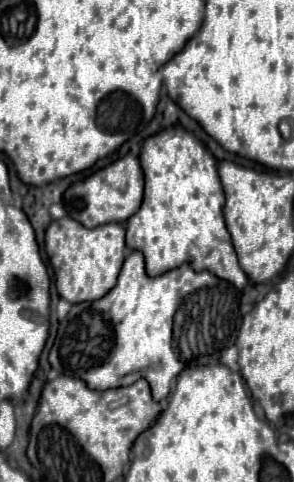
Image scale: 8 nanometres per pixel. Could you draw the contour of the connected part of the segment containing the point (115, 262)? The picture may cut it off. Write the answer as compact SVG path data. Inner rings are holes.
M64 217L52 221L46 229L46 253L50 255L50 265L56 271L56 289L62 299L70 303L96 301L116 285L118 273L126 259L124 227L120 223L108 223L88 229L72 217Z

